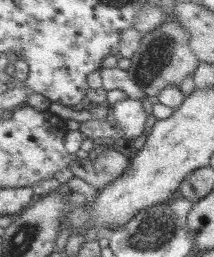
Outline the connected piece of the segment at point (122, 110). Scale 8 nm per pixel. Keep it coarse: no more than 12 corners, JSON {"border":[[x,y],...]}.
{"border":[[140,100],[113,105],[125,141],[142,135],[148,114]]}

